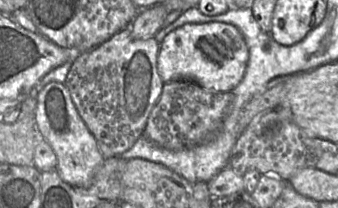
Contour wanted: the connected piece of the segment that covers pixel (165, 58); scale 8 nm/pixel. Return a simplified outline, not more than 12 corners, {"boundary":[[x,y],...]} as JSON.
{"boundary":[[185,24],[160,44],[164,83],[211,92],[242,80],[249,52],[233,25]]}

